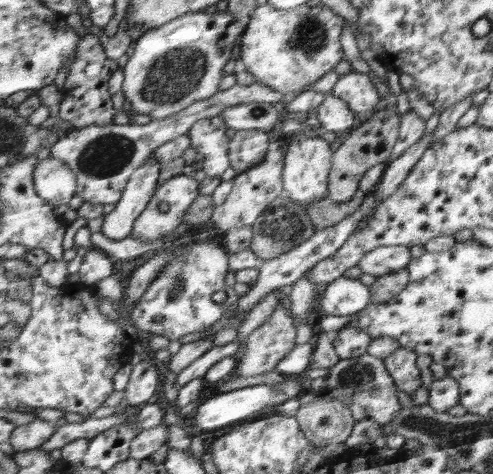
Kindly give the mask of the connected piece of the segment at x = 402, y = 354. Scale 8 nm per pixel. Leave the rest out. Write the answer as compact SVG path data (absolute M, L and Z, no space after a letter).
M400 347L393 355L383 359L387 371L394 379L396 388L409 396L423 385L420 369L415 364L417 356L413 351Z

